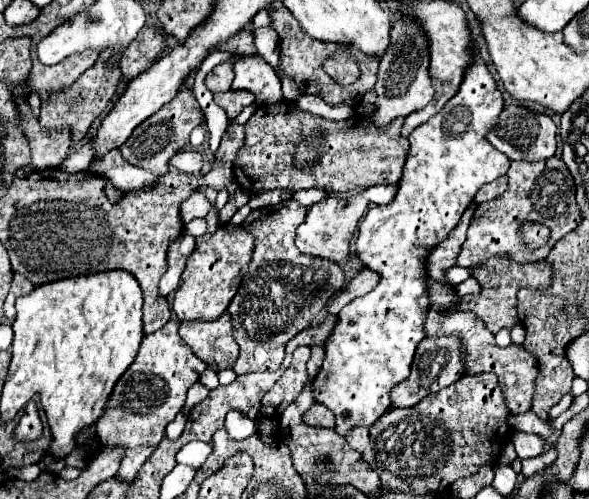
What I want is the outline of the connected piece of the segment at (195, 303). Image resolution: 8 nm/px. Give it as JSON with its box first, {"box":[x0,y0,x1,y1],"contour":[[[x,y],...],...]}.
{"box":[174,224,254,322],"contour":[[[222,224],[216,234],[204,242],[198,242],[194,252],[188,256],[186,270],[182,274],[182,286],[174,296],[174,312],[180,322],[184,320],[216,320],[222,316],[238,292],[238,284],[246,274],[250,256],[254,252],[254,236],[242,226]]]}

